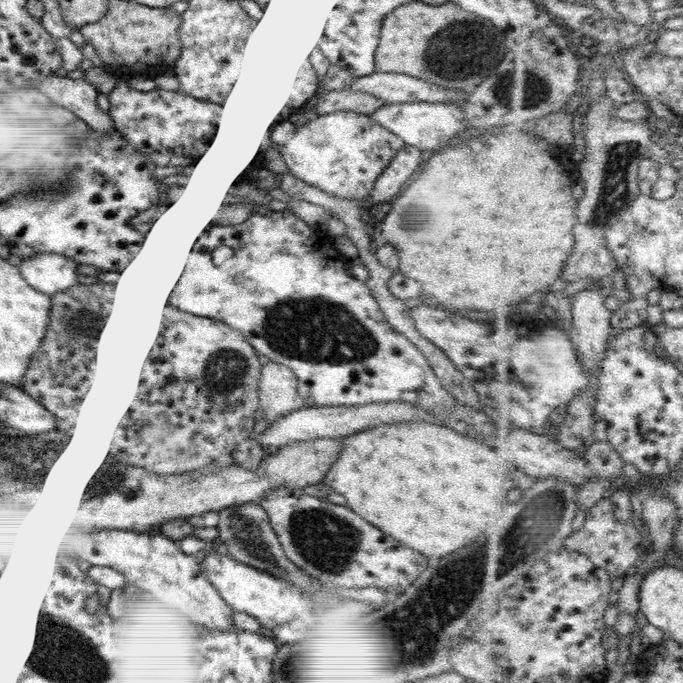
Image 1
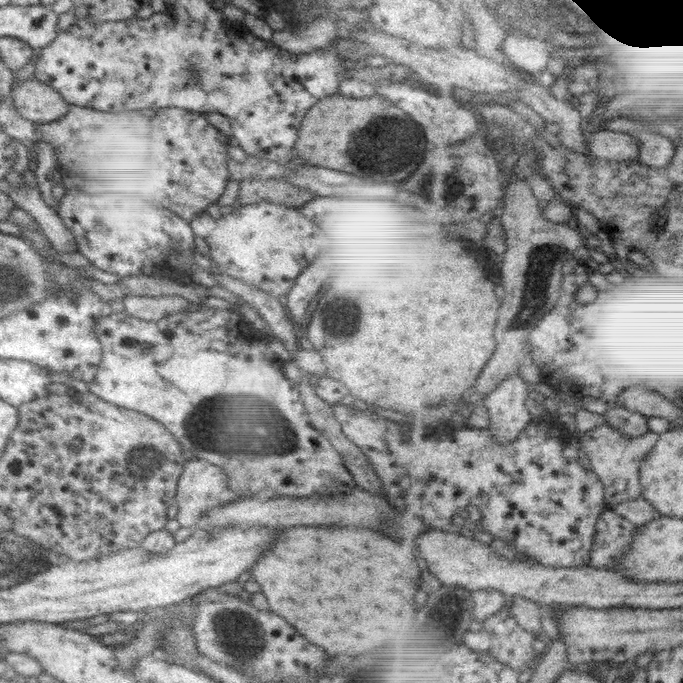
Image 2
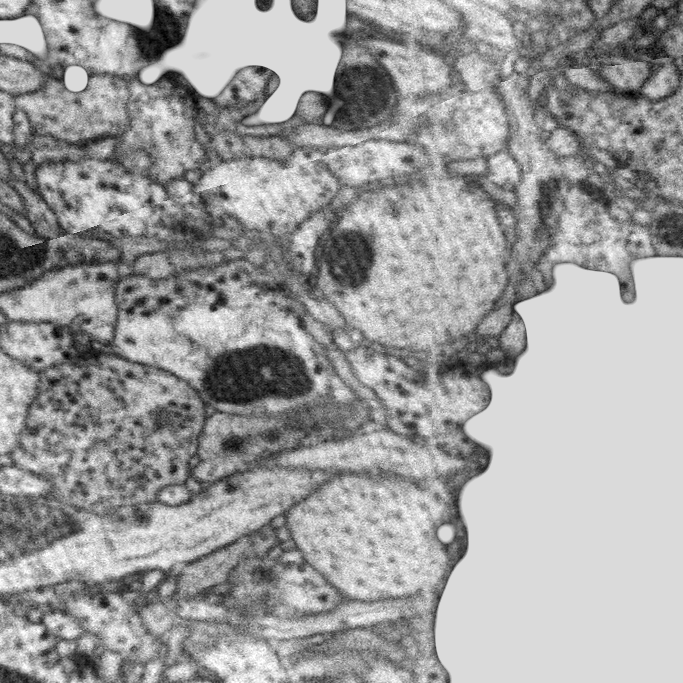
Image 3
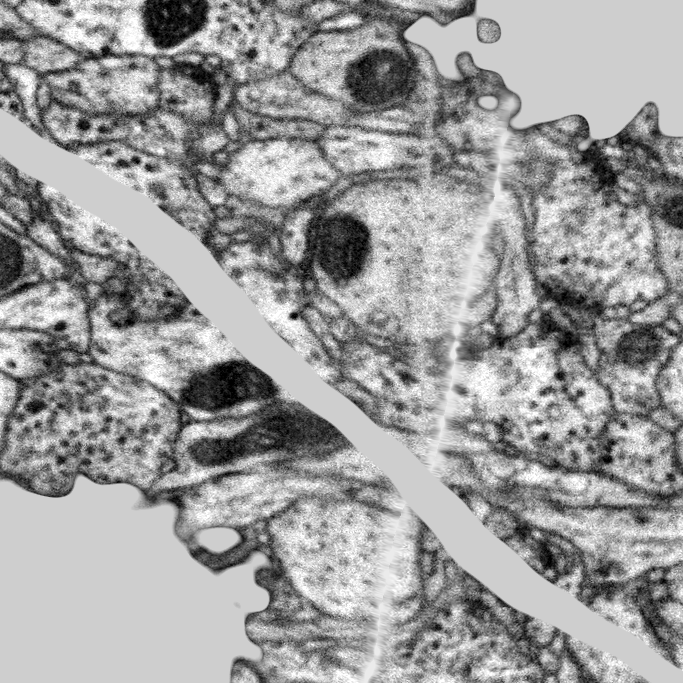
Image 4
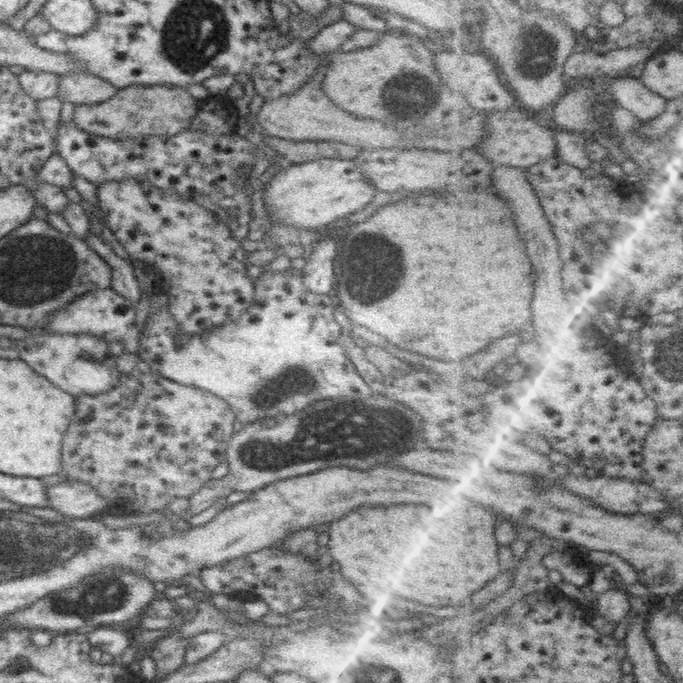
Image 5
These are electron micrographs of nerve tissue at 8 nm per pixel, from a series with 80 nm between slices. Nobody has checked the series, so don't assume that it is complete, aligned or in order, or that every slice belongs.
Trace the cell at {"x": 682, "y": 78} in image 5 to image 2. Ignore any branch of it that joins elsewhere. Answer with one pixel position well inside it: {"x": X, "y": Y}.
{"x": 619, "y": 147}

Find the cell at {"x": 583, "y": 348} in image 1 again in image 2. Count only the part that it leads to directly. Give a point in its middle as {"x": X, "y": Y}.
{"x": 509, "y": 415}

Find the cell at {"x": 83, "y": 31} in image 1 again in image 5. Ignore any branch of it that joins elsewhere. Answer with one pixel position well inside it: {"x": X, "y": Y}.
{"x": 138, "y": 112}

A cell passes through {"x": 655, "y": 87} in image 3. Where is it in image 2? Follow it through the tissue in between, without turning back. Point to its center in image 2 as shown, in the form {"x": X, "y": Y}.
{"x": 655, "y": 150}

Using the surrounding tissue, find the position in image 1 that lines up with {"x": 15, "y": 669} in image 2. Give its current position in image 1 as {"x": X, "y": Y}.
{"x": 108, "y": 583}

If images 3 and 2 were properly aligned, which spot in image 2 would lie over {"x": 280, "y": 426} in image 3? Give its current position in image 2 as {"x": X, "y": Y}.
{"x": 261, "y": 478}

